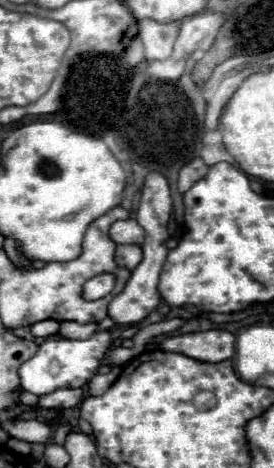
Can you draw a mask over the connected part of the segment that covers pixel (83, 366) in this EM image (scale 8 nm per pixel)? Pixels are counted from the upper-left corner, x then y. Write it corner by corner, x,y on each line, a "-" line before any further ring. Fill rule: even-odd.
95,331
89,339
45,339
37,353
21,363
21,369
17,371
21,389
41,397
47,393
53,393
61,387
85,387
89,379
95,375
97,367
101,365
107,349
111,345
111,333
109,331

